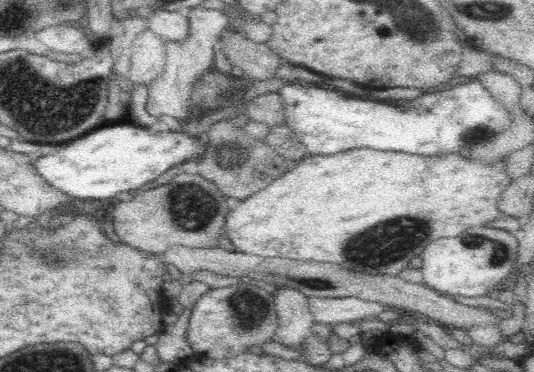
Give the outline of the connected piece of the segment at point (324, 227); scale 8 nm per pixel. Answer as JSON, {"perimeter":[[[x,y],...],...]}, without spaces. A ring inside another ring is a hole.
{"perimeter":[[[361,148],[331,156],[311,156],[253,196],[234,202],[235,210],[225,216],[224,236],[233,243],[233,251],[246,254],[330,262],[357,272],[398,275],[431,242],[459,236],[467,229],[501,217],[497,202],[513,182],[505,169],[503,160],[497,164],[479,164],[459,158],[459,154],[425,158]],[[415,218],[425,222],[425,228],[421,224],[415,226]]]}

